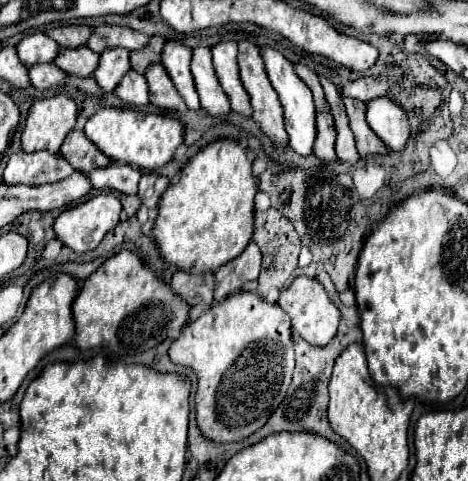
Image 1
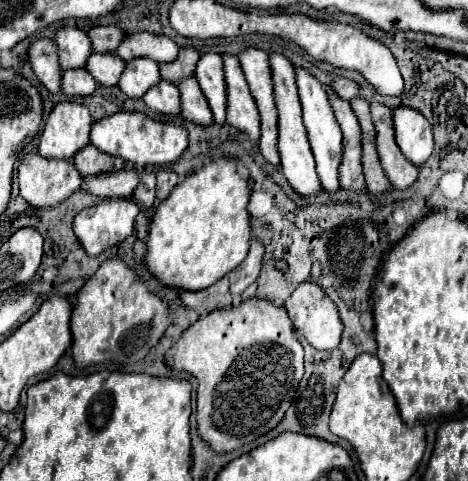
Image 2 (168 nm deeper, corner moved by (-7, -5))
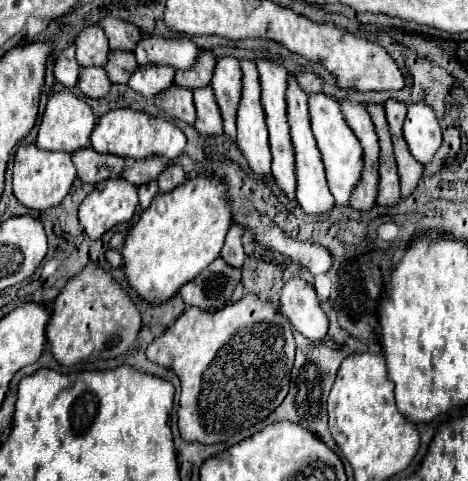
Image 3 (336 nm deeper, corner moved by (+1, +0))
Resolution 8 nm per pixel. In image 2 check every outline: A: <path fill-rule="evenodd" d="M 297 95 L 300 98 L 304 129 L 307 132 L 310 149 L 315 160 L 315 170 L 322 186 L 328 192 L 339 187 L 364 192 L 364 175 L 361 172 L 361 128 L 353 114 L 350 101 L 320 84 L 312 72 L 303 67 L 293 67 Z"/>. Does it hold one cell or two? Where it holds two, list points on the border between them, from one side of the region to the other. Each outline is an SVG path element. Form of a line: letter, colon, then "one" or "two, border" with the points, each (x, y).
A: two, border (327, 89), (327, 100), (341, 135), (340, 159), (337, 167), (338, 183), (340, 186)

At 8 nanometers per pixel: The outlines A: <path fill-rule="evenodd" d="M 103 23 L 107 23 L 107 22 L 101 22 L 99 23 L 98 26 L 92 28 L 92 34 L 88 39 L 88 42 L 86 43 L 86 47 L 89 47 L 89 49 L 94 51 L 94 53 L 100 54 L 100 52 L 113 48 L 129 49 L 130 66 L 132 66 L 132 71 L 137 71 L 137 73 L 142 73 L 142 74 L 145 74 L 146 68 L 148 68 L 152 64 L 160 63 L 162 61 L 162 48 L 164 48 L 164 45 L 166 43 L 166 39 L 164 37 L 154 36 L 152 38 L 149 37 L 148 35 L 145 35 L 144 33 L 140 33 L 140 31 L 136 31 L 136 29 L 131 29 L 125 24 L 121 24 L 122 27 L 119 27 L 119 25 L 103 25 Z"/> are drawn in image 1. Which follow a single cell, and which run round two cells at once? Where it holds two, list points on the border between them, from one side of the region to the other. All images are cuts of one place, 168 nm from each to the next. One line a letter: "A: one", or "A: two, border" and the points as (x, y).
A: two, border (152, 38), (139, 50), (132, 50), (130, 52)

